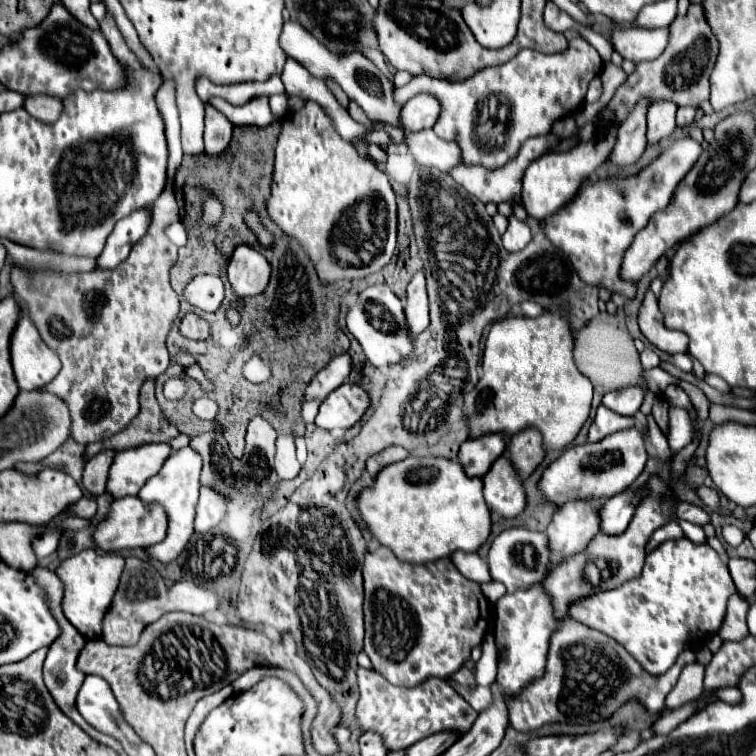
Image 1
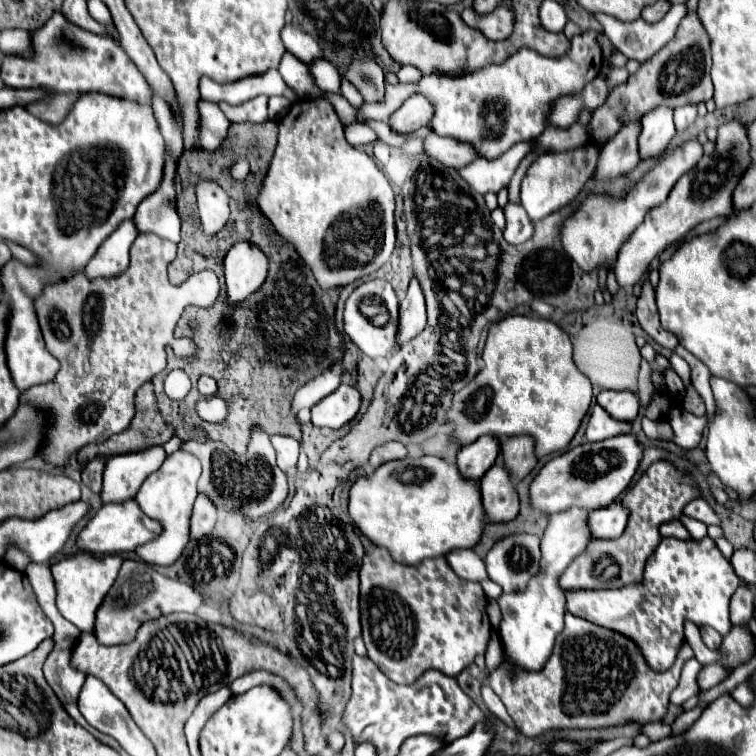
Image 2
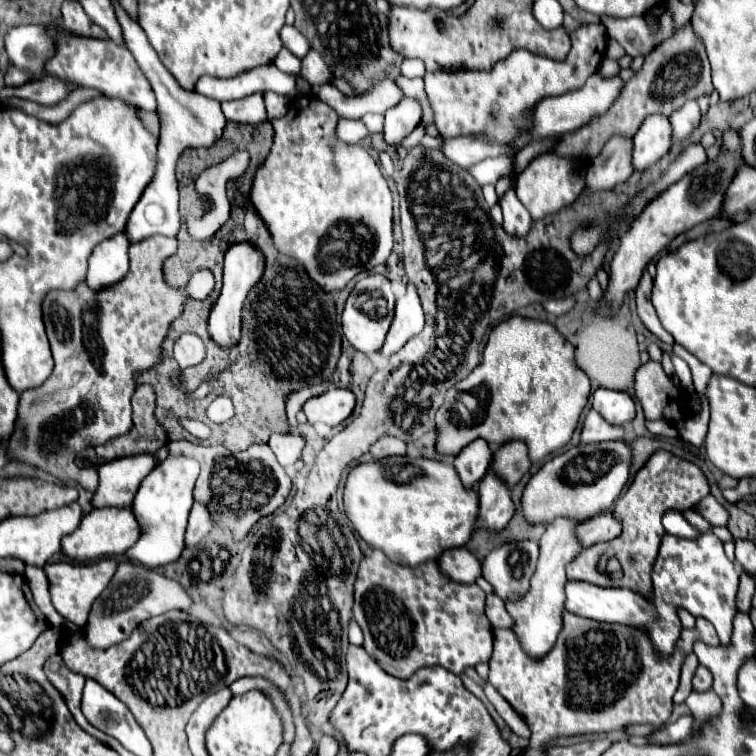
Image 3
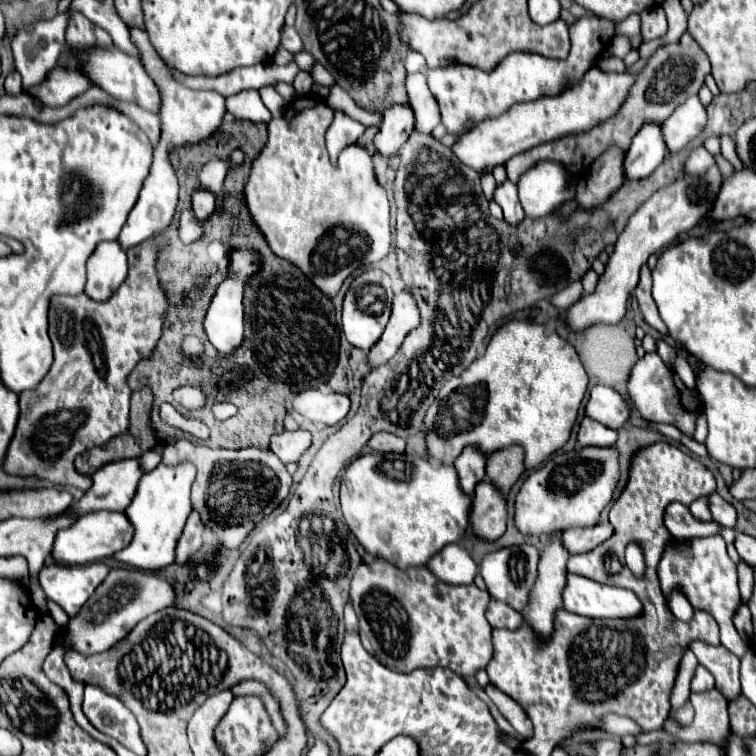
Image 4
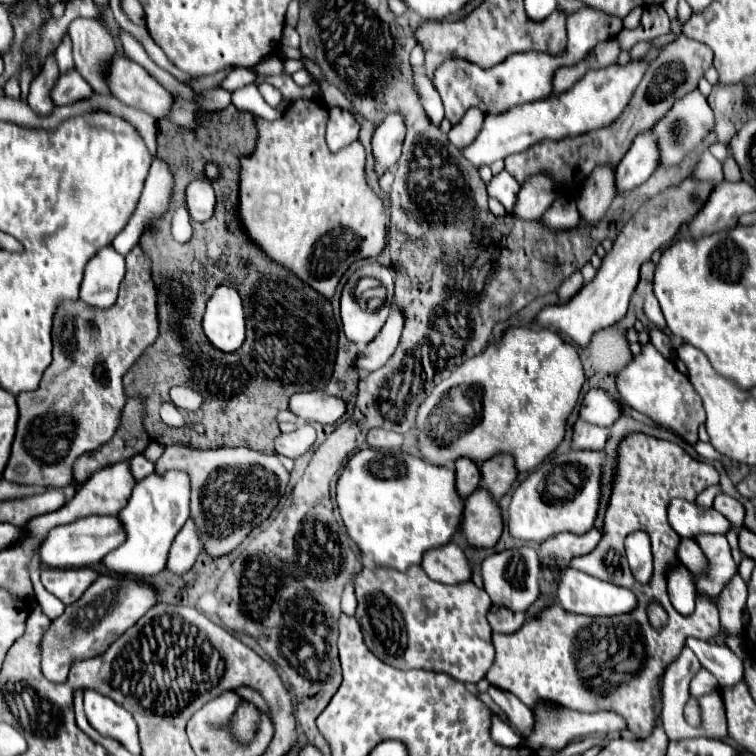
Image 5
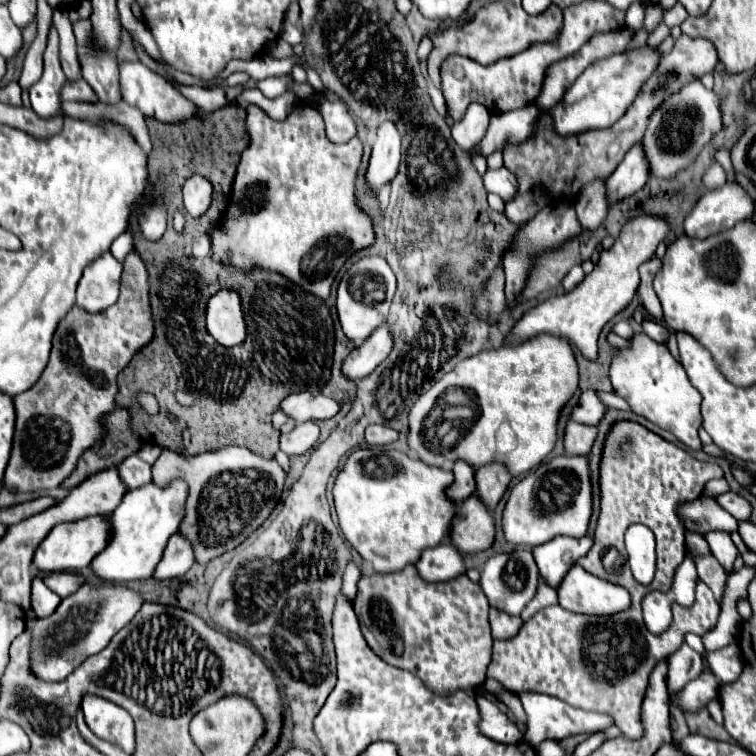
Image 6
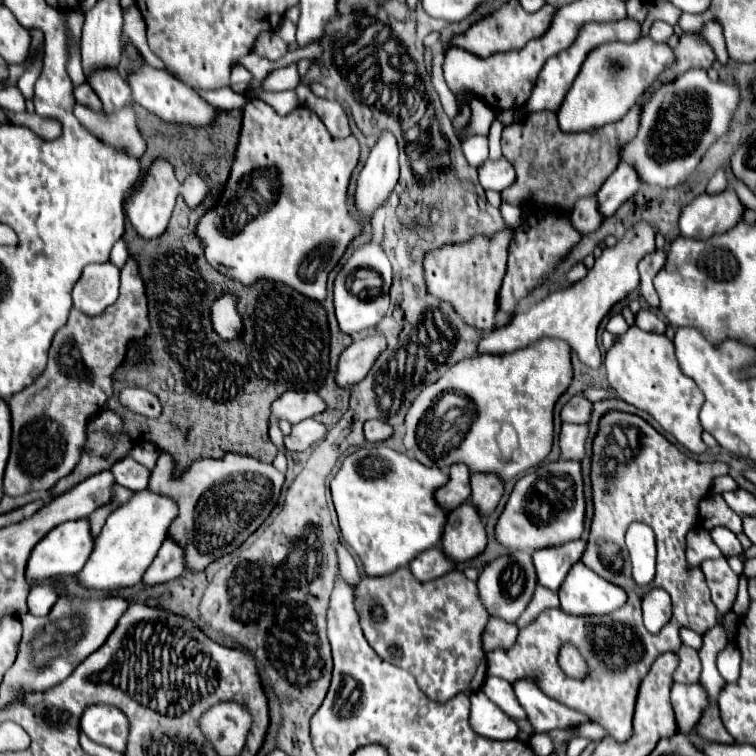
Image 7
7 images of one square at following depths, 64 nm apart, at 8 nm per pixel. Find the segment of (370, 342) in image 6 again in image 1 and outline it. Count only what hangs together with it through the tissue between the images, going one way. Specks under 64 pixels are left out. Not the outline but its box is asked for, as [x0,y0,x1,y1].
[406,272,430,336]

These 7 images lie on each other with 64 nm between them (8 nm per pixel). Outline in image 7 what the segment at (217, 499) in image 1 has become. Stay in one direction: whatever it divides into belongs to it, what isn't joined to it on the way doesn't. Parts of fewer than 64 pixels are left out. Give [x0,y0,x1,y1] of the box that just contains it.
[142,538,186,586]

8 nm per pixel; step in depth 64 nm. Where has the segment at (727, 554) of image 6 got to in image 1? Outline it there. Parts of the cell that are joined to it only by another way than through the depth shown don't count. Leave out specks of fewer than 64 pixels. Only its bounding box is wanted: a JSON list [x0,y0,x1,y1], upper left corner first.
[568,538,736,672]

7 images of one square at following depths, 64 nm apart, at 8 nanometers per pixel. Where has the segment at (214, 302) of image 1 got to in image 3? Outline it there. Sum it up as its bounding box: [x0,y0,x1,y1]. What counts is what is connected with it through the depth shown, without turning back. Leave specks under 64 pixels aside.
[10,236,214,492]

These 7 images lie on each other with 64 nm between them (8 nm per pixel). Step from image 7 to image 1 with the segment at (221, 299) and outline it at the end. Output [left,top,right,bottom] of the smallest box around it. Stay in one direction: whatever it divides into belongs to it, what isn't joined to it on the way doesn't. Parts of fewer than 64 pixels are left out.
[227,245,270,297]

